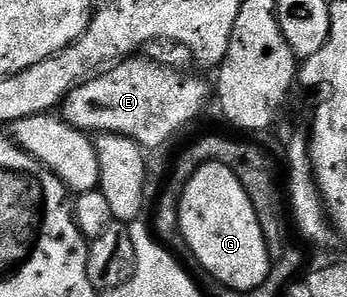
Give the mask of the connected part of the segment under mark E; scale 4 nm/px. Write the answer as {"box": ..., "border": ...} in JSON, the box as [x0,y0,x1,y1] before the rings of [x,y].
{"box":[61,57,213,149],"border":[[[132,57],[122,60],[87,80],[77,89],[68,93],[61,104],[61,118],[78,131],[102,133],[104,135],[124,135],[144,149],[163,147],[182,127],[187,127],[207,107],[207,98],[213,91],[203,79],[195,75],[182,75],[163,63],[154,63],[151,59]]]}

